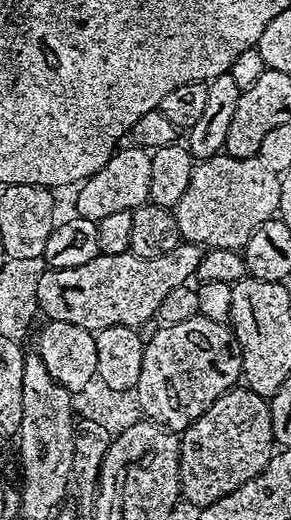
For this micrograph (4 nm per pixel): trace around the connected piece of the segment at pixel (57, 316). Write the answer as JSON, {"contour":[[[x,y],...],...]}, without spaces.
{"contour":[[[178,243],[167,254],[159,258],[137,258],[130,251],[121,255],[105,255],[92,259],[89,263],[81,263],[81,267],[72,269],[47,269],[37,283],[34,304],[38,312],[44,313],[47,321],[60,321],[61,323],[73,323],[77,327],[83,327],[92,331],[98,331],[105,327],[129,327],[139,329],[146,321],[154,318],[157,306],[161,299],[173,291],[173,287],[181,287],[188,284],[195,277],[197,267],[201,263],[204,250],[197,245]]]}

